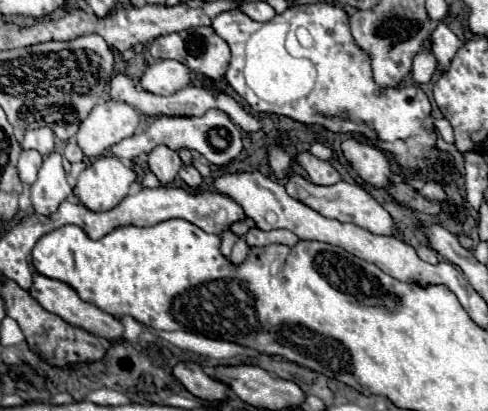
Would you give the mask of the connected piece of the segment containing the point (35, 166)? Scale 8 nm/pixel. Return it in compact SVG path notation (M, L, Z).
M23 151L21 157L19 157L19 165L17 165L19 179L21 179L25 185L31 185L31 183L37 179L37 173L39 173L39 169L41 169L41 163L43 163L41 153Z

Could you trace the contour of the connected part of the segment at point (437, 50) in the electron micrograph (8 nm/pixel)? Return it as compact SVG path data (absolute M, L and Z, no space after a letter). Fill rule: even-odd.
M439 23L431 35L431 47L433 47L433 53L439 61L439 71L447 69L447 65L451 63L451 57L457 53L457 49L461 47L463 43L457 41L455 33L445 25L445 23Z

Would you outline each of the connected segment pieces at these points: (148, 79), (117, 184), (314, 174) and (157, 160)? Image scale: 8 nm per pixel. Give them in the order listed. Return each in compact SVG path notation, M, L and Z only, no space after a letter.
M157 61L145 69L145 73L139 79L139 85L143 91L149 91L153 95L171 95L179 89L183 89L191 79L191 71L187 65L179 61Z
M99 157L77 179L73 195L89 211L109 211L127 195L135 171L117 157Z
M311 153L297 155L297 161L303 165L303 169L307 171L309 179L315 185L335 185L341 179L337 169L331 165L331 161L321 161L321 159L313 157Z
M157 147L153 149L149 155L149 169L155 173L155 177L161 181L163 187L167 185L173 185L183 163L179 159L179 155L167 147Z

